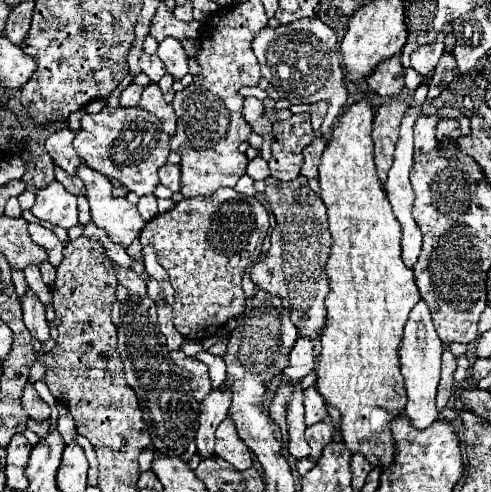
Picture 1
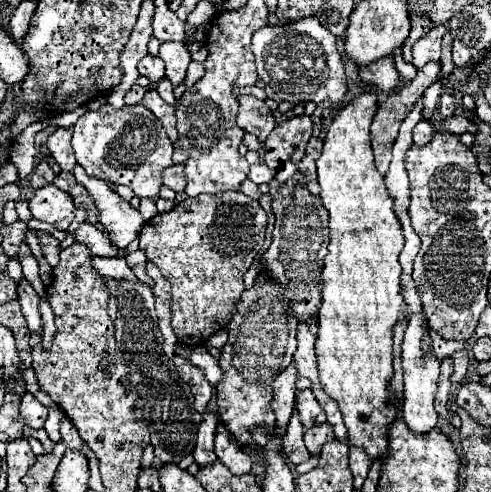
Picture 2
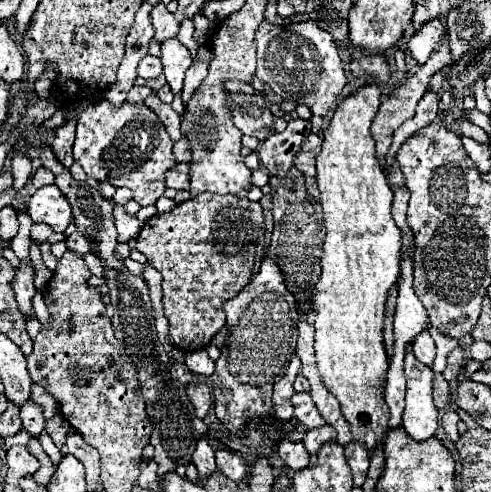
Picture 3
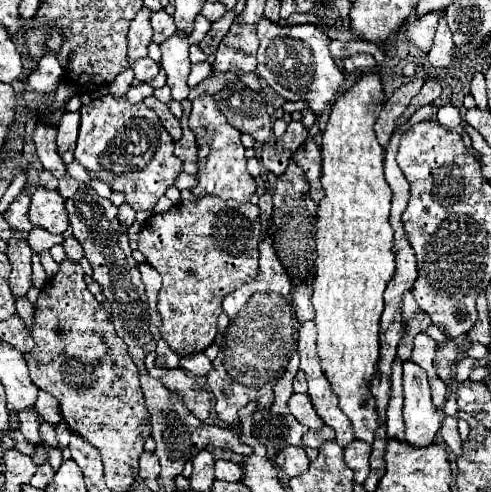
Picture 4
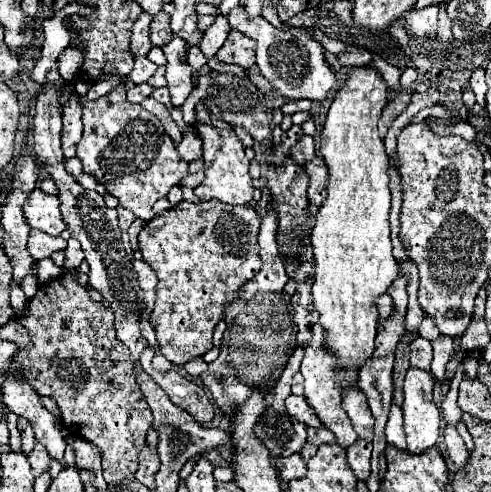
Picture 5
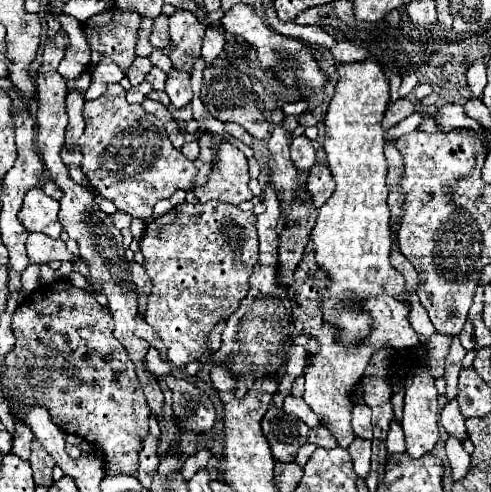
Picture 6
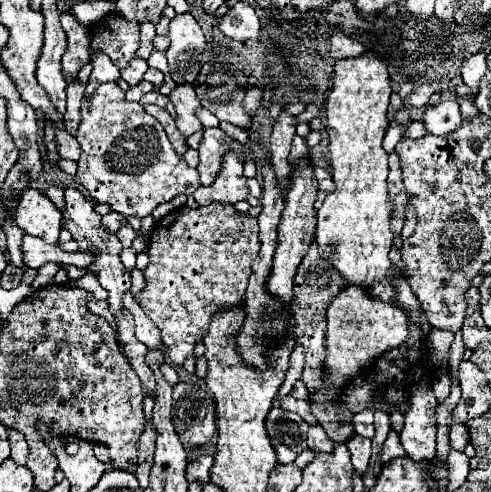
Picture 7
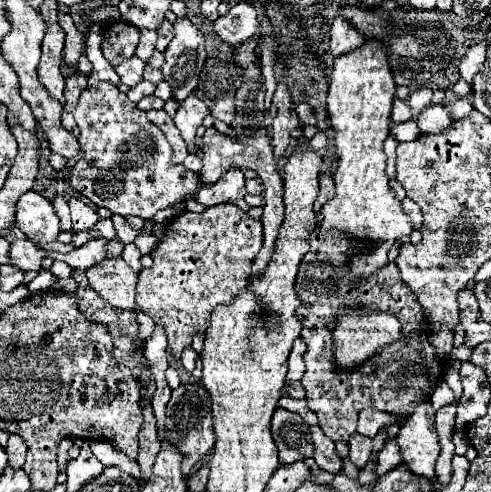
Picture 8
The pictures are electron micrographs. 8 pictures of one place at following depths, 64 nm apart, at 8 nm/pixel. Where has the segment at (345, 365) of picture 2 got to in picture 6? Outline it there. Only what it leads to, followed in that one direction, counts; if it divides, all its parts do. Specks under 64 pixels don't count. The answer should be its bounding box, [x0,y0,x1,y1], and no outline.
[312,58,430,438]

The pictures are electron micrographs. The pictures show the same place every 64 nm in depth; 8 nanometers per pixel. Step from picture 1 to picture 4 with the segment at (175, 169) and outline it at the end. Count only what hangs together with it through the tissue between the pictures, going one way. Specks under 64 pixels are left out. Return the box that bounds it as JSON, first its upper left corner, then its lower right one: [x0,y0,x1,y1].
[174,162,196,190]

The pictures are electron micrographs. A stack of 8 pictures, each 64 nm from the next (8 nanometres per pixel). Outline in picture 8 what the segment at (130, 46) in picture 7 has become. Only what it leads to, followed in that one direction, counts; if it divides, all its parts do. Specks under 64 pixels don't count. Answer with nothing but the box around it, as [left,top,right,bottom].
[102,22,140,66]

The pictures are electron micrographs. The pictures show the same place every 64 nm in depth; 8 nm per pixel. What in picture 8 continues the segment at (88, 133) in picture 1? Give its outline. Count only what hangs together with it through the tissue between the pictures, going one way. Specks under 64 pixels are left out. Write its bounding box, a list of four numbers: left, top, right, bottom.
[68,82,198,220]

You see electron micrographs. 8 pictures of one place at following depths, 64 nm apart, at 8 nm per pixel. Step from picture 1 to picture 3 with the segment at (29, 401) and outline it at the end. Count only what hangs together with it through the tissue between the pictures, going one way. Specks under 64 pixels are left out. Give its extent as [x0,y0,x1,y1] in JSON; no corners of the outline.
[20,400,46,436]

